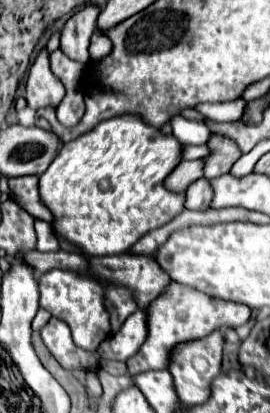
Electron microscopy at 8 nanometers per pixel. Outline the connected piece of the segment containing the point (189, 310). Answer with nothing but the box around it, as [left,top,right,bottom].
[128,281,250,377]

